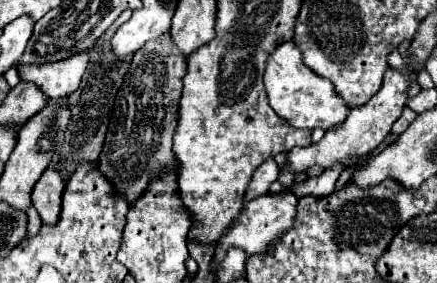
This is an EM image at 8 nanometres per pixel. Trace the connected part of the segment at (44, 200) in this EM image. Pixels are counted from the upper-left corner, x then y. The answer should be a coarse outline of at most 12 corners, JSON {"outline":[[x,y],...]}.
{"outline":[[47,167],[31,193],[43,223],[59,219],[65,181]]}

